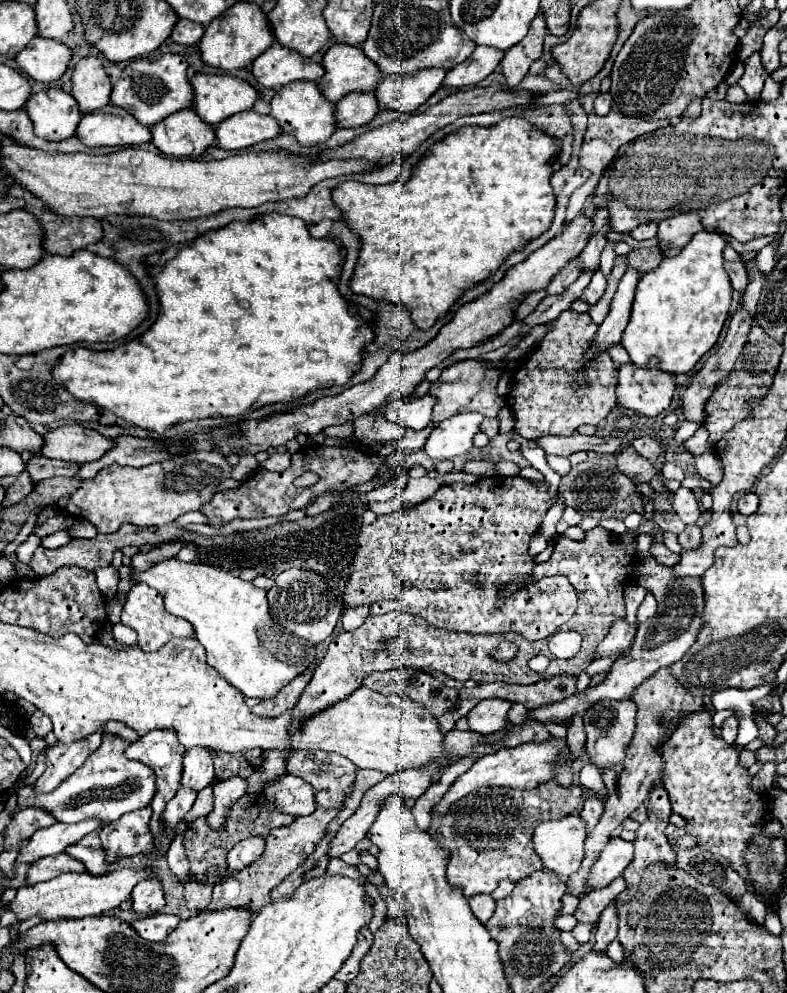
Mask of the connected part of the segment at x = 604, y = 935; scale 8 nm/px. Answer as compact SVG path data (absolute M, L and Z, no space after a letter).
M615 904L603 910L599 922L597 922L597 932L595 932L595 952L607 952L607 946L615 940L617 936L617 912Z

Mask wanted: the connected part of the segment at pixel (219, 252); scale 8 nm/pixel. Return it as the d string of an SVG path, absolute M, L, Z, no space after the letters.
M265 214L259 220L251 222L231 222L225 228L211 230L201 234L197 240L189 244L179 244L171 246L169 250L163 252L161 256L163 268L153 268L151 276L159 294L161 302L161 314L157 322L145 332L143 336L121 344L115 350L105 350L105 352L93 352L87 348L69 348L53 368L53 378L63 384L77 400L93 402L101 410L111 410L119 418L123 418L127 424L135 424L145 430L153 432L163 432L171 428L173 424L187 422L187 420L199 420L199 418L209 418L209 416L243 416L253 410L259 410L261 406L277 404L277 402L293 402L301 396L307 396L315 392L317 388L327 388L327 386L337 386L345 384L361 366L361 354L367 344L373 342L375 332L369 322L365 322L359 314L349 312L349 304L337 290L337 282L341 276L341 264L343 264L343 254L339 246L329 240L329 238L311 238L307 224L299 218L289 218L281 214Z

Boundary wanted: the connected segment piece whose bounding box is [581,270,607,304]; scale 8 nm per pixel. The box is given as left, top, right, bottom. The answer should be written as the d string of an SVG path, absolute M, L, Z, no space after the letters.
M597 270L597 272L593 274L593 280L591 280L589 288L583 292L581 300L589 302L589 304L595 304L595 302L599 302L599 300L601 300L601 296L603 296L605 288L607 288L607 278L603 276L603 272L599 272L599 270Z

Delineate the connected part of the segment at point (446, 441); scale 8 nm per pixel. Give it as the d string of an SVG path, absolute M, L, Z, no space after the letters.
M465 412L443 420L449 422L449 430L443 426L435 428L423 446L425 454L431 460L449 460L467 454L473 446L473 436L479 432L481 420L483 416L479 412Z

